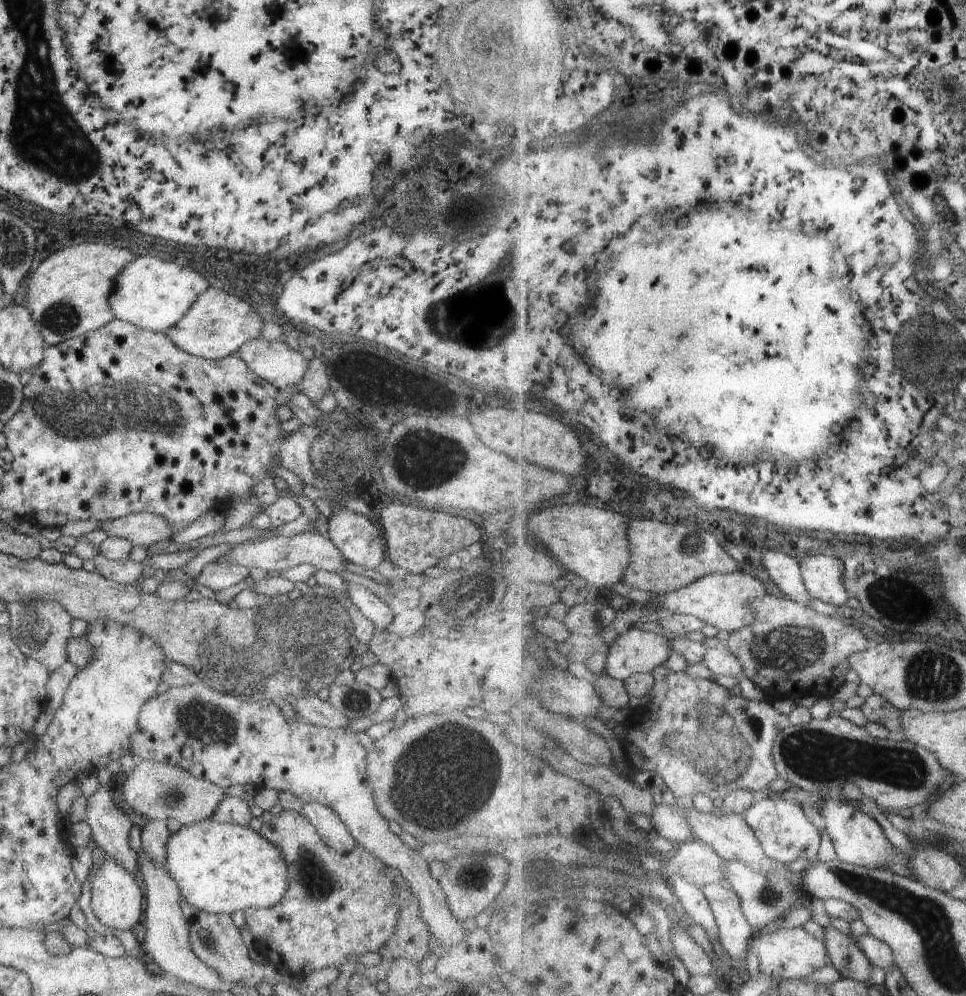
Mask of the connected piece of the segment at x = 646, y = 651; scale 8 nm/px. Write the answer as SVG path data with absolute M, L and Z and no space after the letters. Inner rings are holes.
M631 627L625 634L618 637L607 652L605 672L612 678L618 678L626 682L632 674L654 673L658 667L667 665L674 648L672 639L665 634L656 634L652 631Z

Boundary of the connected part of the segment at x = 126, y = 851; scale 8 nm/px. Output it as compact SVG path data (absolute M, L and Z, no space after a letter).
M100 785L87 800L85 821L91 828L91 838L105 854L136 876L137 852L128 844L132 822L114 801L110 788Z

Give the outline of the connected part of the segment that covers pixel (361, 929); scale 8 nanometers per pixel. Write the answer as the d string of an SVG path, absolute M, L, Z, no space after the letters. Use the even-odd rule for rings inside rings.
M283 811L264 823L259 833L282 850L288 865L288 892L284 898L270 908L244 910L247 929L254 938L254 947L266 956L281 974L304 978L311 972L324 968L342 967L350 960L359 960L368 952L382 952L386 942L392 938L398 924L398 886L393 877L386 876L386 866L359 845L346 854L340 854L328 846L304 816L298 812Z

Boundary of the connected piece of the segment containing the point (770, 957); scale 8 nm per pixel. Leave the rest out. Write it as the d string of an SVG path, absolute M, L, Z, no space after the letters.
M802 926L771 933L765 931L762 933L760 929L752 941L752 947L759 956L761 972L770 980L804 979L821 968L833 965L825 943L818 940L816 936L810 935L808 929Z

